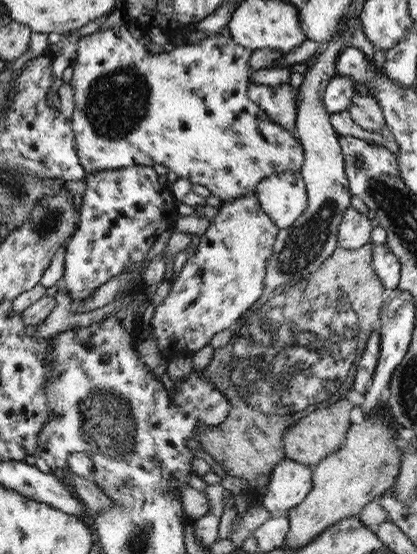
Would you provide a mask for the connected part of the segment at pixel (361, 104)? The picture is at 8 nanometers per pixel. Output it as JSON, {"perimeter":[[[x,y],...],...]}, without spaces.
{"perimeter":[[[355,91],[352,104],[347,109],[352,121],[363,130],[379,133],[385,127],[381,106],[371,95],[360,95]]]}

